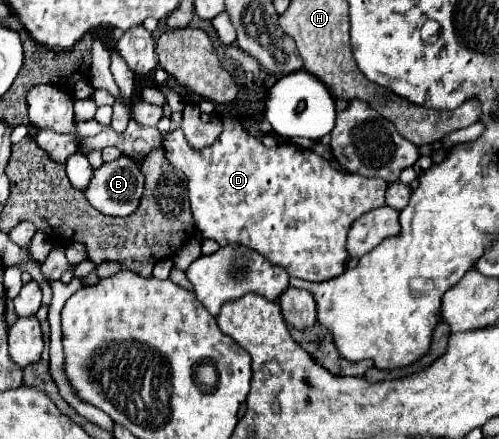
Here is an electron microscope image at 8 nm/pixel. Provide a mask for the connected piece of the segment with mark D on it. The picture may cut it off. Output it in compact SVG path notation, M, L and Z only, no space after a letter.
M225 119L227 125L211 147L199 151L193 149L181 129L171 131L163 141L169 163L181 169L187 177L191 213L201 237L213 239L221 247L243 245L257 251L271 265L283 267L291 277L315 283L339 277L347 263L347 231L357 217L385 205L385 181L379 177L361 177L355 173L337 171L321 155L293 143L279 143L269 149L257 137L249 135L237 119Z

